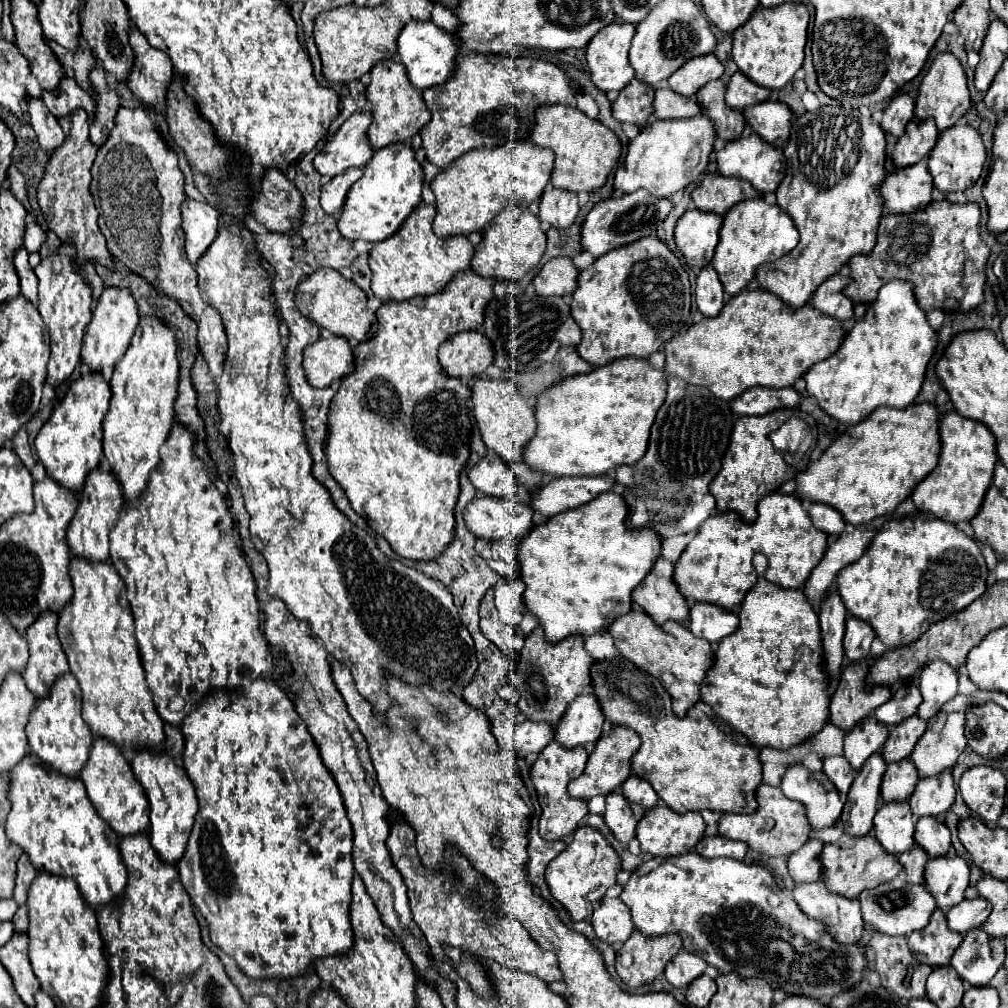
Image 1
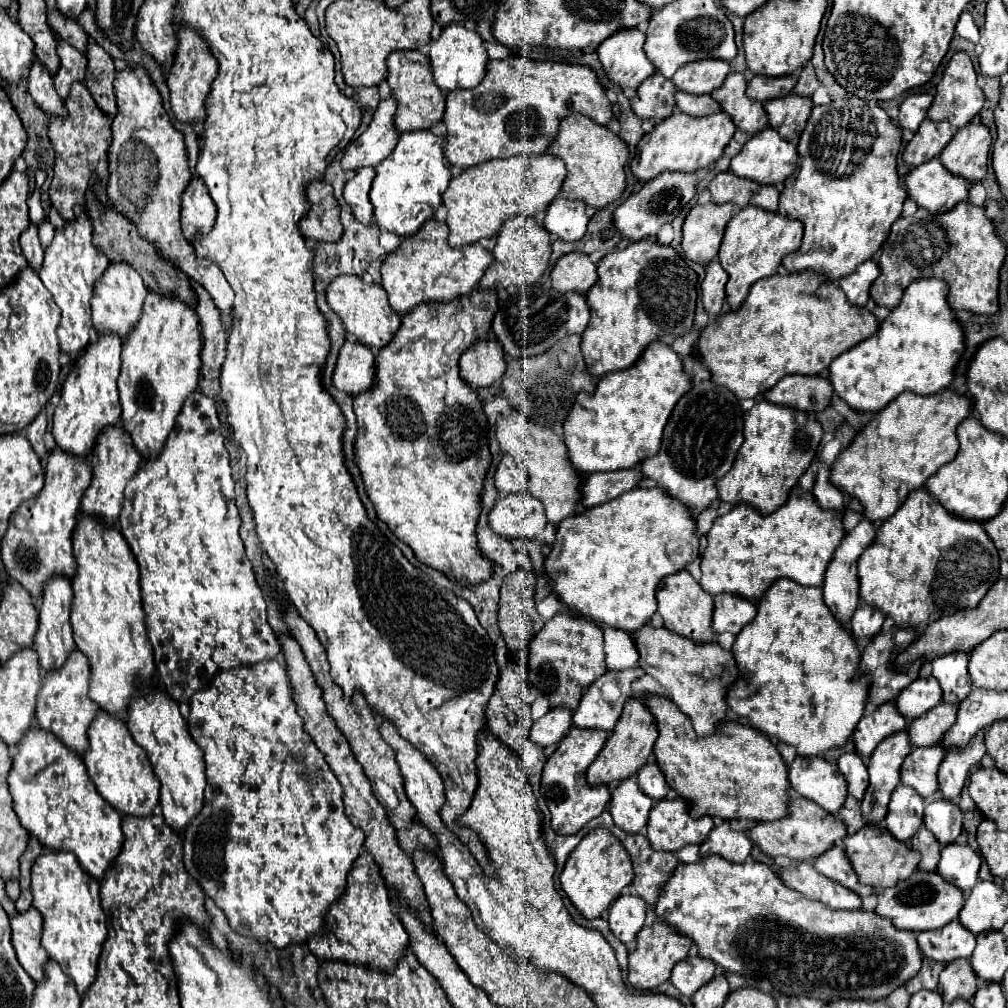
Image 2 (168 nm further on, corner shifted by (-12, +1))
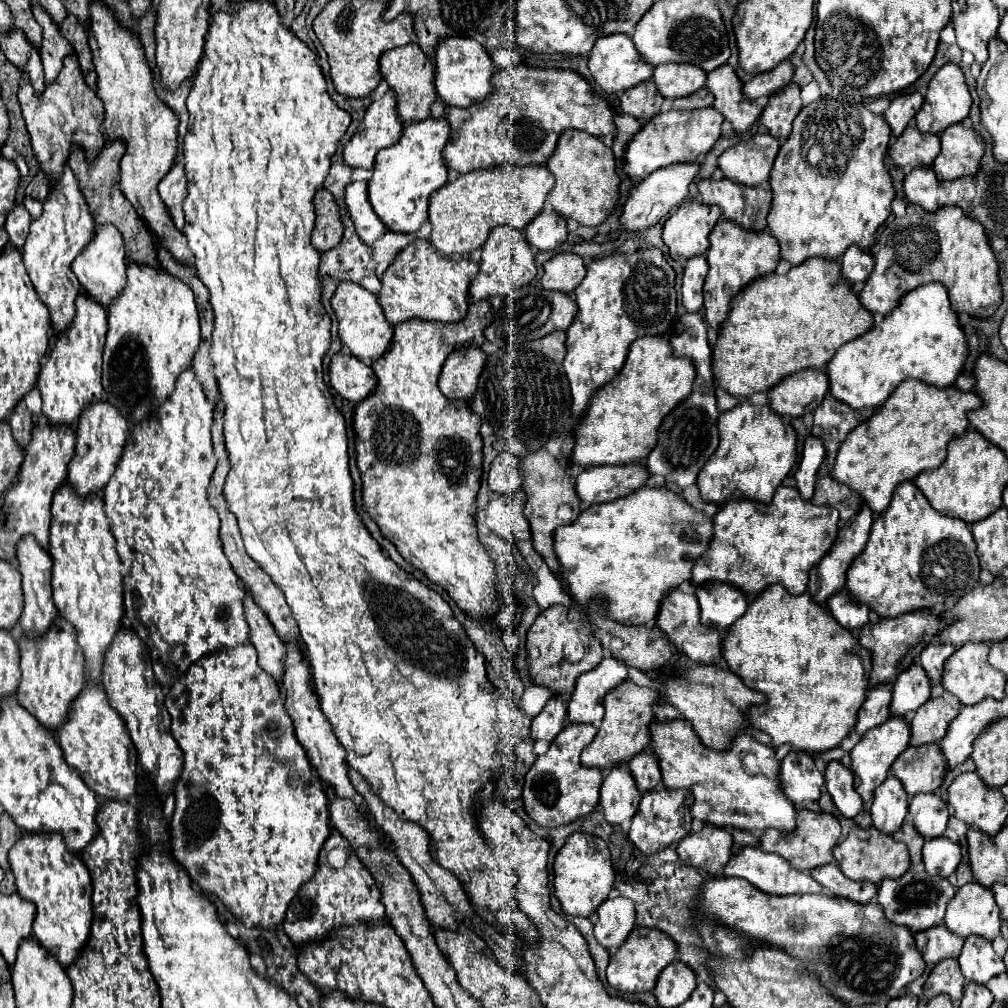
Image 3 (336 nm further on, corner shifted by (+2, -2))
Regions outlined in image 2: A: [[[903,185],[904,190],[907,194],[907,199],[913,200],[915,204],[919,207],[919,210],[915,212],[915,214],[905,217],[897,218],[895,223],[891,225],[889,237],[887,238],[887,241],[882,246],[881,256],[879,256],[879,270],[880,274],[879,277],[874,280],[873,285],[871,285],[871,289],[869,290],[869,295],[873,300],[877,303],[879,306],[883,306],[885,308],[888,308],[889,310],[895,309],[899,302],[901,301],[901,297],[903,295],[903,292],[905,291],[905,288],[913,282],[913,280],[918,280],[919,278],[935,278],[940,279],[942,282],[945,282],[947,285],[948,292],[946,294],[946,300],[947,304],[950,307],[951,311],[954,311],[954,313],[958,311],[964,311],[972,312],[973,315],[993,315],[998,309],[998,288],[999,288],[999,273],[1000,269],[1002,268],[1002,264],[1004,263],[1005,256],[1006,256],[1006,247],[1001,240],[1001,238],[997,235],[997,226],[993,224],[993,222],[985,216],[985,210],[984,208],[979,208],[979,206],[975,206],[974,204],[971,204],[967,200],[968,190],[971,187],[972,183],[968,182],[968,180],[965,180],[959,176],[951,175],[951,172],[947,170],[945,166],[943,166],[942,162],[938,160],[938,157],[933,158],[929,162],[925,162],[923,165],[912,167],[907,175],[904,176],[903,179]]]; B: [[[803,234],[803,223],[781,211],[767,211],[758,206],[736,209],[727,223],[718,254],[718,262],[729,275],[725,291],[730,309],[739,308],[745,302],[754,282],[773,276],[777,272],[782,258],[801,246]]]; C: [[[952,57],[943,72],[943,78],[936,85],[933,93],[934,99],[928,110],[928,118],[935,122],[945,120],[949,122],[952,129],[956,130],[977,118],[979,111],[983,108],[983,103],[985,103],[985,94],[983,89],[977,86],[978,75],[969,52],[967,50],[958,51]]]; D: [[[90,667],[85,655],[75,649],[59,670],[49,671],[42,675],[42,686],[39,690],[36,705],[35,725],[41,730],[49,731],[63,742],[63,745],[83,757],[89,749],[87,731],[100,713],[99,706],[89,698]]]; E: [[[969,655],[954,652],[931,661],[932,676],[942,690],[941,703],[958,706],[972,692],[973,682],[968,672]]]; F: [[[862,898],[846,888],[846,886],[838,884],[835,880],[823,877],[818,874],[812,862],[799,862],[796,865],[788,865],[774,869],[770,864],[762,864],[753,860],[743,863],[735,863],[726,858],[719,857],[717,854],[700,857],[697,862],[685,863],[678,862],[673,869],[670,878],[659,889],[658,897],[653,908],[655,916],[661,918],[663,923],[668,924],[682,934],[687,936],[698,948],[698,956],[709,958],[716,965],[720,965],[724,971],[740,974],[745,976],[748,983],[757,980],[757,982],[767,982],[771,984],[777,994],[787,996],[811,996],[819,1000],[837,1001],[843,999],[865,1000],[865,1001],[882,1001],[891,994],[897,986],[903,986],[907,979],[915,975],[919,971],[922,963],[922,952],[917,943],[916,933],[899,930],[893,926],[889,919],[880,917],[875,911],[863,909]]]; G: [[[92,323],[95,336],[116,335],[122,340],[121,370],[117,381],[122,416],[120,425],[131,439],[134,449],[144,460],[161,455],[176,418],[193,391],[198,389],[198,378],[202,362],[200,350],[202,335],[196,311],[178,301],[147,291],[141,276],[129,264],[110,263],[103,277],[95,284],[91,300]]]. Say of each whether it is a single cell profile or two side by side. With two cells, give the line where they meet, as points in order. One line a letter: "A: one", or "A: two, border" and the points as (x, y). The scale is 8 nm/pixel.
A: two, border (966, 200), (960, 201), (951, 209), (942, 213), (932, 213), (923, 207), (919, 208)
B: one
C: one
D: one
E: one
F: two, border (778, 869), (779, 877), (808, 900), (817, 901), (829, 909), (862, 909)
G: two, border (148, 291), (142, 304), (140, 317), (123, 341)

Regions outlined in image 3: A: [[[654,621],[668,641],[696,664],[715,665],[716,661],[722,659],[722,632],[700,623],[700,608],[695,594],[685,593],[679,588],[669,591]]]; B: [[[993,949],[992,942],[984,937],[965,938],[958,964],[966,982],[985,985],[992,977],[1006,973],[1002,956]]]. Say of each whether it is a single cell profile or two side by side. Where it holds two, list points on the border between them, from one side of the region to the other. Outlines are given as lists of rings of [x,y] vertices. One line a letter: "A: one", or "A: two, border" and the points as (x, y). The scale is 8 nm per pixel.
A: one
B: one

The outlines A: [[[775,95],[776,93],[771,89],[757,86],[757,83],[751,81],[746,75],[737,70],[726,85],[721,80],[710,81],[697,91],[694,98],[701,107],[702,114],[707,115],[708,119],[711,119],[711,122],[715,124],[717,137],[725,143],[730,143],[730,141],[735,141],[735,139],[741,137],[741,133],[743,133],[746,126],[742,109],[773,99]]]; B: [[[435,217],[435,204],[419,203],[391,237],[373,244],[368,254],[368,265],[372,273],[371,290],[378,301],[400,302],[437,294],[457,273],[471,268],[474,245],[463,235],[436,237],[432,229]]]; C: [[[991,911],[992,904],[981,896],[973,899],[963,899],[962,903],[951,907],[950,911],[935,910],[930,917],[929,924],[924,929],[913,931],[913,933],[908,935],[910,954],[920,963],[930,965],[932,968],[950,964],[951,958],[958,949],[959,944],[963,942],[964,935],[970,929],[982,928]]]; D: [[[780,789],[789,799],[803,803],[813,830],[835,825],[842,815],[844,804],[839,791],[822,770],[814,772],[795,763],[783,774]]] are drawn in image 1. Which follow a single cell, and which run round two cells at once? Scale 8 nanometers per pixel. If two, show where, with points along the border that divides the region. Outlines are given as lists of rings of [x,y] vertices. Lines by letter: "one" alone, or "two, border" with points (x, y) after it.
A: two, border (726, 85), (724, 93), (725, 102), (729, 106), (741, 109)
B: one
C: two, border (946, 912), (947, 925), (963, 936)
D: one

